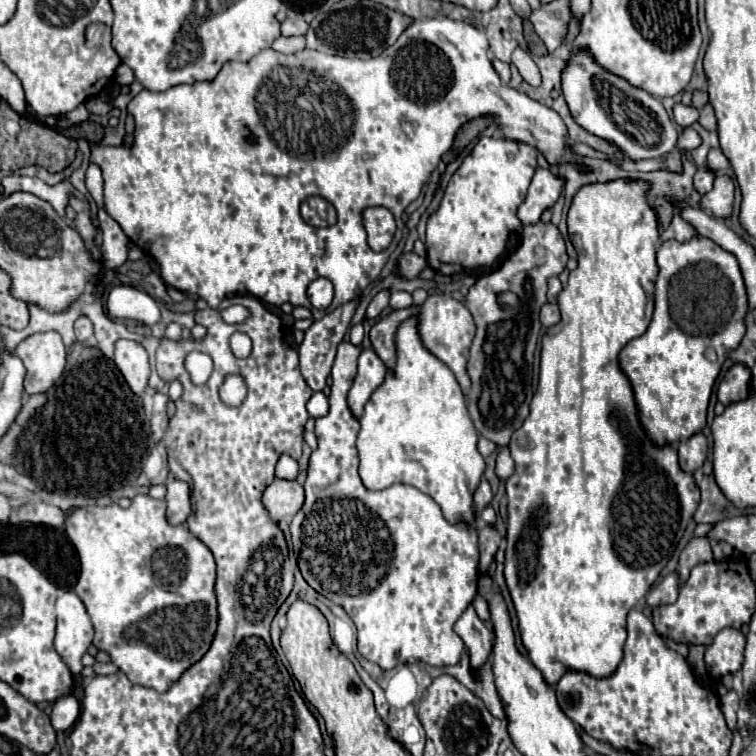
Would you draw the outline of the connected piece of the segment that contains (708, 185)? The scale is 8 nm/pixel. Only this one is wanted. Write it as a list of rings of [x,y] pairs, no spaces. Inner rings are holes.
[[[700,169],[696,171],[696,175],[694,175],[694,189],[700,195],[708,193],[712,189],[712,183],[714,183],[714,173],[712,171],[700,171]]]

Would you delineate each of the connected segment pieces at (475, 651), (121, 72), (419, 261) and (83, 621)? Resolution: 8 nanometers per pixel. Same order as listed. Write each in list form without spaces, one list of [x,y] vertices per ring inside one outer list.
[[[472,605],[456,621],[454,631],[464,641],[468,655],[470,655],[470,669],[476,675],[486,665],[486,661],[492,653],[492,633],[480,621],[480,617],[476,615]]]
[[[118,65],[118,69],[116,69],[116,83],[118,85],[130,85],[134,81],[134,73],[130,71],[130,67],[128,65]]]
[[[404,253],[398,259],[398,273],[408,279],[420,275],[424,269],[428,269],[428,261],[426,261],[426,257],[420,257],[416,253]]]
[[[64,591],[56,599],[56,639],[54,647],[66,661],[68,669],[78,675],[82,671],[82,655],[92,643],[92,623],[84,609],[84,603],[74,591]]]

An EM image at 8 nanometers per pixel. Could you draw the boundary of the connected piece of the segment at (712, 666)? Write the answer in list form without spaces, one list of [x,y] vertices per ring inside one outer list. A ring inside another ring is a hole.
[[[722,629],[704,655],[710,677],[718,679],[728,673],[736,673],[744,661],[744,645],[746,637],[738,629]]]

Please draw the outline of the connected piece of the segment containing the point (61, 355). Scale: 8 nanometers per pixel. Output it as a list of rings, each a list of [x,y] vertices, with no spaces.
[[[56,331],[30,335],[12,351],[12,355],[20,357],[26,367],[26,397],[46,393],[50,387],[54,387],[66,365],[66,347]]]

